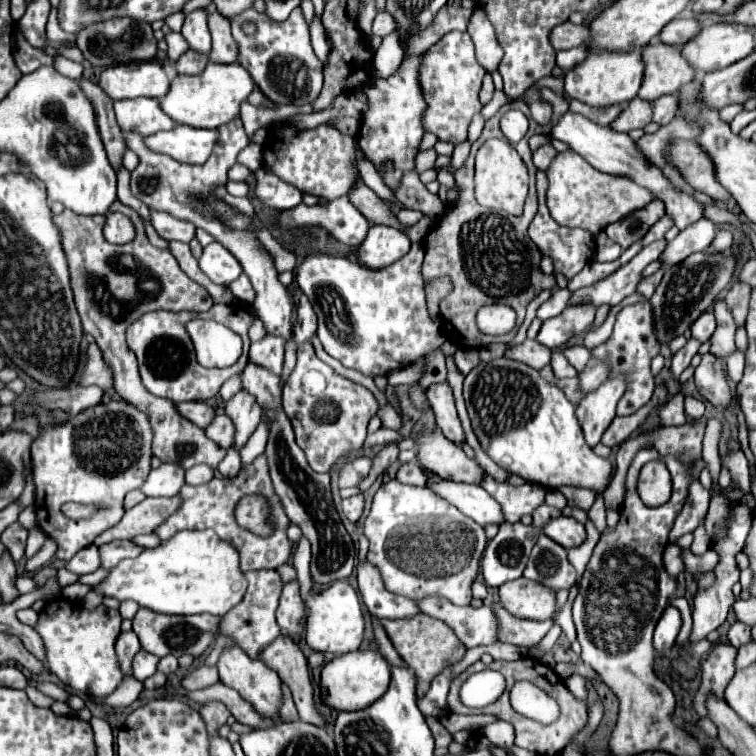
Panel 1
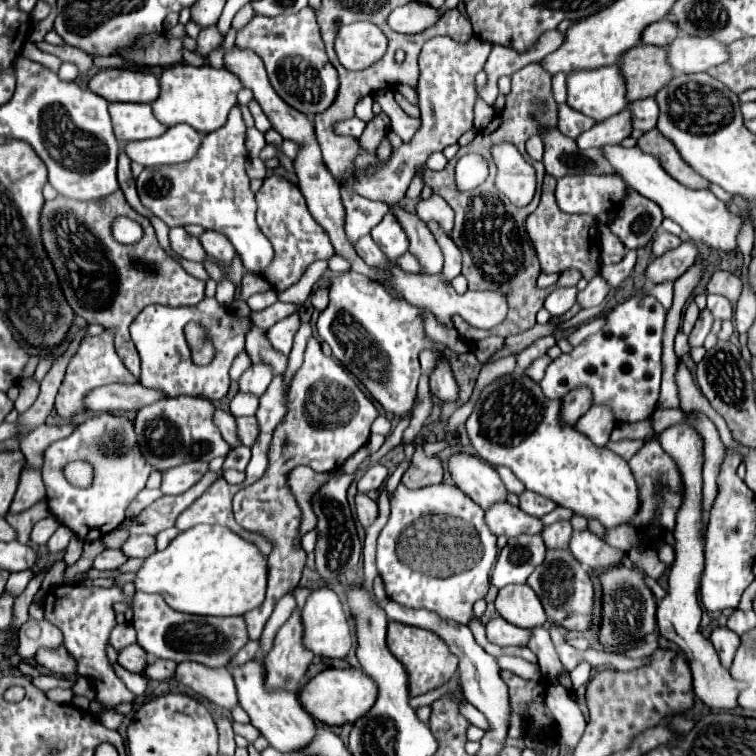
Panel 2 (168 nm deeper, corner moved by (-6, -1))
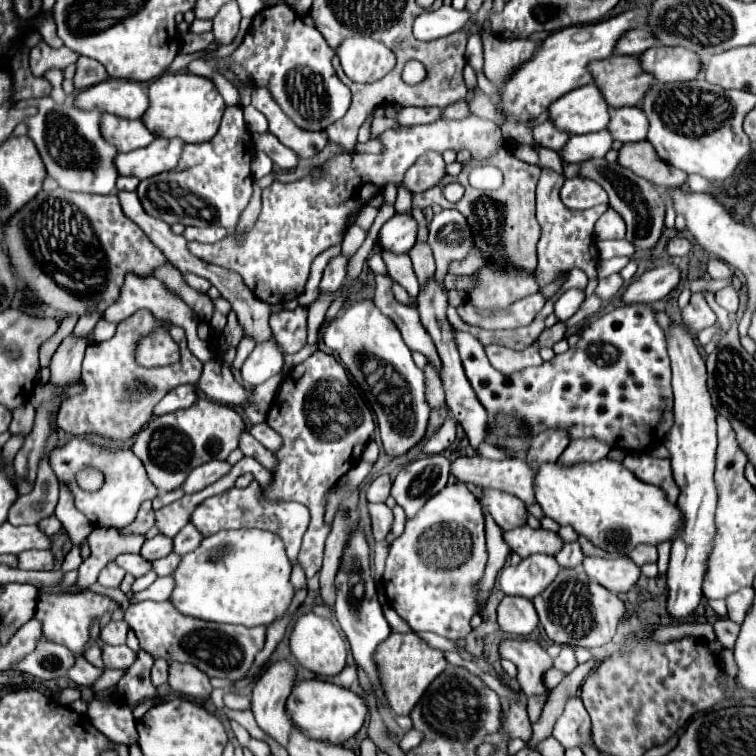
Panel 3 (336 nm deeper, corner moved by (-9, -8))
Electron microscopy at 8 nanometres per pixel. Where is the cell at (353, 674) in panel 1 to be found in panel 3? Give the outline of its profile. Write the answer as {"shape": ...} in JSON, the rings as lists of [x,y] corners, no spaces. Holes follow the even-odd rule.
{"shape":[[[313,678],[313,680],[295,682],[295,690],[291,690],[291,698],[287,698],[287,716],[291,718],[293,726],[299,728],[309,738],[325,740],[329,744],[343,744],[361,730],[367,718],[367,706],[361,700],[361,696],[357,696],[355,692]]]}

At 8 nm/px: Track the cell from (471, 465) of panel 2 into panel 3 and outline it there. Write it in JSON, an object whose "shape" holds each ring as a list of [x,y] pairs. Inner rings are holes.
{"shape":[[[481,488],[479,500],[489,508],[493,520],[501,526],[501,530],[511,530],[513,526],[527,524],[529,512],[515,496],[491,488]]]}

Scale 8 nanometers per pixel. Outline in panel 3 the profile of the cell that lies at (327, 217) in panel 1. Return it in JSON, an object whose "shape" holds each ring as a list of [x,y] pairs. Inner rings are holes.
{"shape":[[[377,274],[375,276],[375,296],[373,296],[373,302],[375,306],[379,306],[379,310],[391,318],[395,322],[395,326],[399,328],[405,344],[411,348],[411,350],[419,350],[421,354],[427,356],[427,360],[431,360],[437,370],[441,370],[441,362],[439,362],[439,356],[437,356],[437,350],[435,350],[435,344],[431,342],[431,336],[427,334],[427,330],[423,330],[421,322],[419,322],[419,314],[417,310],[405,306],[405,304],[399,304],[393,294],[391,294],[391,284],[393,284],[393,278],[391,276],[381,276]]]}

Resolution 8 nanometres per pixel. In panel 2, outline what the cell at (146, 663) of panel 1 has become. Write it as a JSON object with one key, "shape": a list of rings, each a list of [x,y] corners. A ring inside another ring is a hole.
{"shape":[[[132,645],[118,653],[118,663],[132,673],[142,673],[148,665],[148,655],[140,645]]]}

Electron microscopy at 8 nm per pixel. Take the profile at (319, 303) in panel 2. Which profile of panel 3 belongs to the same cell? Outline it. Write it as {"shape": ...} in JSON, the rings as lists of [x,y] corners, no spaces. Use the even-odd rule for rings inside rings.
{"shape":[[[339,252],[339,256],[331,258],[329,264],[323,270],[323,278],[321,278],[321,288],[323,290],[337,290],[343,280],[347,278],[347,264],[349,264],[349,256],[345,256],[343,252]]]}

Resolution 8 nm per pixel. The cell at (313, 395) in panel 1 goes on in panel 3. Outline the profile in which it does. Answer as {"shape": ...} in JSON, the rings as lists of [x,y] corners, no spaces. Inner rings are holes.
{"shape":[[[317,350],[313,356],[309,356],[305,362],[301,362],[299,366],[295,366],[293,370],[289,370],[285,374],[285,378],[279,386],[279,392],[275,396],[275,402],[267,412],[267,424],[283,436],[283,448],[275,452],[279,466],[273,472],[273,484],[263,494],[265,494],[265,498],[275,500],[275,502],[293,500],[293,502],[305,504],[311,510],[311,524],[303,536],[303,546],[301,546],[297,562],[305,568],[307,578],[313,578],[321,570],[323,546],[325,546],[327,534],[331,532],[331,526],[325,524],[325,520],[323,520],[325,496],[339,482],[339,478],[349,472],[353,462],[361,460],[361,452],[363,452],[365,444],[369,442],[369,436],[375,430],[373,414],[367,408],[367,404],[363,402],[359,390],[351,384],[343,364],[333,354]]]}

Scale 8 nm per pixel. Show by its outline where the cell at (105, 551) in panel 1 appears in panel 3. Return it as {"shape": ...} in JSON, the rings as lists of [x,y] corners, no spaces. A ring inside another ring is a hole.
{"shape":[[[163,534],[147,538],[145,544],[143,544],[143,548],[141,548],[141,556],[147,558],[147,560],[151,560],[151,562],[159,560],[159,558],[171,554],[171,552],[173,552],[173,540],[167,538],[167,536],[163,536]]]}

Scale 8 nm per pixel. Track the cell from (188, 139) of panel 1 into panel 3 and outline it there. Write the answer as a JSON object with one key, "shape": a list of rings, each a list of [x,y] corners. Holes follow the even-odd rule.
{"shape":[[[155,138],[149,146],[137,148],[127,154],[117,154],[115,168],[119,176],[135,176],[139,180],[171,170],[181,156],[183,140]]]}

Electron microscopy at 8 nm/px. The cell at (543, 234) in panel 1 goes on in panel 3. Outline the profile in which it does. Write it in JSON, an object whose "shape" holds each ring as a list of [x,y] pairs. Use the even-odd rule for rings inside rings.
{"shape":[[[543,168],[541,180],[537,184],[537,220],[541,224],[541,240],[537,244],[537,282],[539,286],[545,286],[553,282],[561,272],[569,272],[573,268],[579,268],[587,274],[589,280],[597,278],[597,262],[599,252],[593,240],[593,226],[599,220],[599,216],[609,206],[593,206],[591,210],[571,210],[563,206],[559,198],[559,188],[563,186],[565,178],[549,168]]]}

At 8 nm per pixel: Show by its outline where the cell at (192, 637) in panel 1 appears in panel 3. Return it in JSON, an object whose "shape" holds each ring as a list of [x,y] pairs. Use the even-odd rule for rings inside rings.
{"shape":[[[143,600],[143,602],[129,604],[125,612],[125,620],[135,632],[135,636],[139,638],[141,648],[147,650],[153,658],[165,658],[169,662],[171,660],[191,662],[199,670],[203,670],[209,678],[213,676],[229,678],[229,680],[243,678],[251,670],[257,652],[261,652],[265,644],[265,626],[245,628],[245,626],[217,624],[217,622],[191,618],[179,614],[169,600],[167,602]]]}

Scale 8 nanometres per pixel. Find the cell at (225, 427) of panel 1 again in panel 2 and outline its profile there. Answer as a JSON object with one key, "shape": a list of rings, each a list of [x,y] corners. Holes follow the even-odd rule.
{"shape":[[[238,417],[236,419],[236,435],[240,439],[242,445],[246,447],[252,447],[256,437],[258,437],[258,423],[256,423],[256,417]]]}

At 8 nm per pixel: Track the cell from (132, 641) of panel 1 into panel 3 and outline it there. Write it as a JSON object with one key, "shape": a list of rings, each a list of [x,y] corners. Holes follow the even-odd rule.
{"shape":[[[109,620],[109,624],[101,626],[101,642],[103,644],[125,644],[127,640],[127,622],[125,620]]]}

